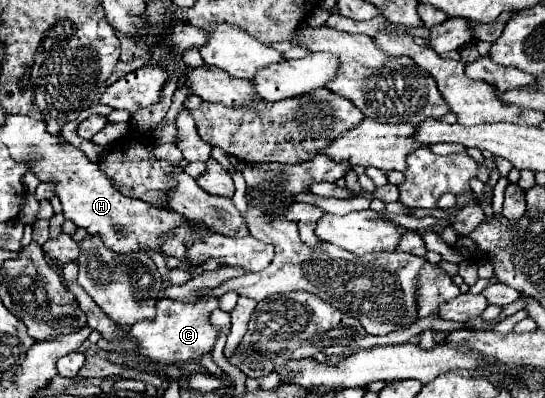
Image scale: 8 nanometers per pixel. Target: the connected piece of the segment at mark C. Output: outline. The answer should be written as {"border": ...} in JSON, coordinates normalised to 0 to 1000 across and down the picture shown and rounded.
{"border":[[[400,751],[382,756],[356,756],[356,761],[330,761],[330,756],[294,756],[286,761],[286,791],[283,802],[261,802],[246,812],[235,832],[242,877],[220,882],[220,892],[253,892],[264,902],[275,902],[279,912],[294,917],[323,917],[367,902],[374,887],[382,887],[393,872],[400,827],[385,817],[382,791],[400,771]]]}

